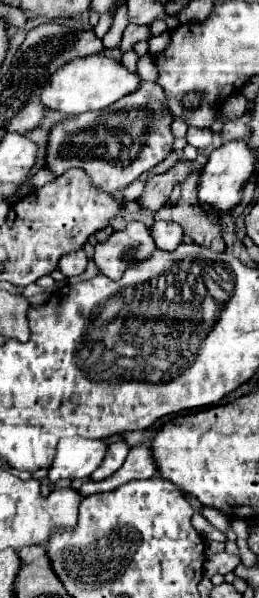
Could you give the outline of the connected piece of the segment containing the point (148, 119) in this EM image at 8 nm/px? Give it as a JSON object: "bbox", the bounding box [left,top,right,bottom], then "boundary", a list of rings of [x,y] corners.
{"bbox":[44,82,174,192],"boundary":[[[140,82],[136,92],[130,92],[110,108],[70,116],[54,124],[48,134],[44,168],[54,176],[62,176],[70,168],[80,168],[88,172],[90,184],[102,192],[122,190],[172,152],[174,136],[170,124],[172,114],[168,112],[162,88],[156,82]]]}

